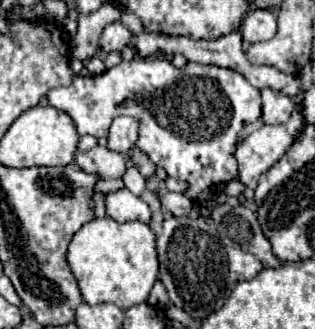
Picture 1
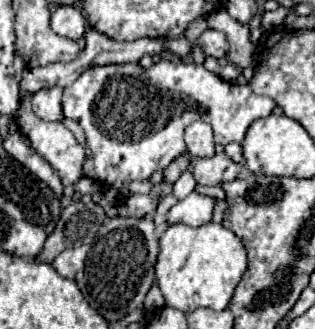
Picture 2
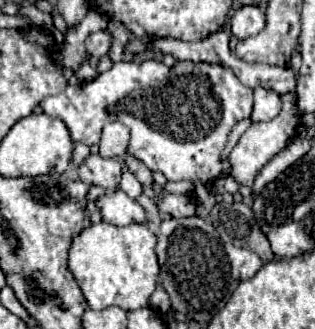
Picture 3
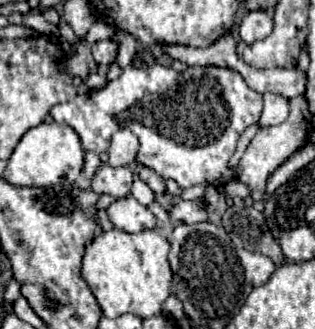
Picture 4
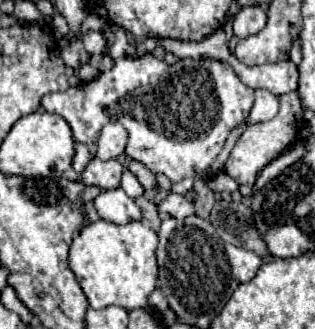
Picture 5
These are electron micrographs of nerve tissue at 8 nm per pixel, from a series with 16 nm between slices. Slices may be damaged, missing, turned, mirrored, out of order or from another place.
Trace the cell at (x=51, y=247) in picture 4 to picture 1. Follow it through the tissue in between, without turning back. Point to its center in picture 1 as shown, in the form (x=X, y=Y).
(x=34, y=212)

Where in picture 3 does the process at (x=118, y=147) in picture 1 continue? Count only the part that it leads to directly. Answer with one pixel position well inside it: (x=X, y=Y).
(x=114, y=143)

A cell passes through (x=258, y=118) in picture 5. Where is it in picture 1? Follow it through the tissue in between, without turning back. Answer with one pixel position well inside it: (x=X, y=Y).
(x=277, y=108)

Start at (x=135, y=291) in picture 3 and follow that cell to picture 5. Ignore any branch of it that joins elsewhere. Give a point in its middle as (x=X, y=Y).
(x=117, y=264)

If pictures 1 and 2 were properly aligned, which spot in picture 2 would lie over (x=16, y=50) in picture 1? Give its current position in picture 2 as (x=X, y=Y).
(x=310, y=62)

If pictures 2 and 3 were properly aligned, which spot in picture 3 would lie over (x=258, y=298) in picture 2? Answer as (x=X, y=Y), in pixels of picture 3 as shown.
(x=56, y=298)

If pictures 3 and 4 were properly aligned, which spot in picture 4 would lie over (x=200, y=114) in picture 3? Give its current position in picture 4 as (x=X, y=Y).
(x=209, y=120)

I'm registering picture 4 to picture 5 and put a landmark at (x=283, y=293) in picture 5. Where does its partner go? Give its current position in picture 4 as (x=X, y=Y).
(x=297, y=297)

